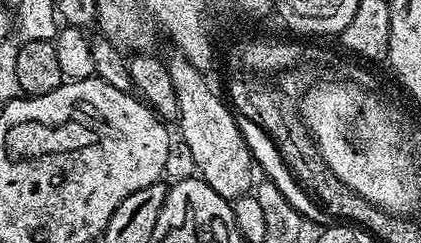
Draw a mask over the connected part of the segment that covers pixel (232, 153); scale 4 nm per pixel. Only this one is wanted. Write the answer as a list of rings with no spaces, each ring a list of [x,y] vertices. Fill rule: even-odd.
[[[182,55],[174,56],[166,58],[165,64],[179,104],[177,118],[179,133],[183,136],[188,151],[191,152],[191,161],[196,169],[194,172],[225,200],[238,202],[238,197],[243,197],[246,193],[248,196],[252,192],[253,162],[249,147],[245,147],[245,139],[235,122],[236,114],[232,112],[224,98],[223,102],[211,90],[210,83],[203,78],[206,77],[204,70],[196,68]]]

